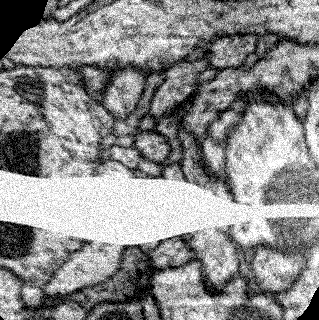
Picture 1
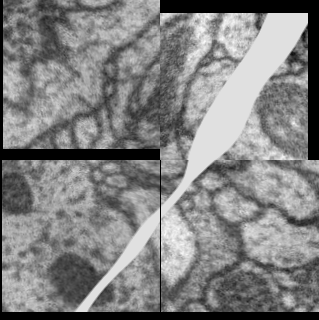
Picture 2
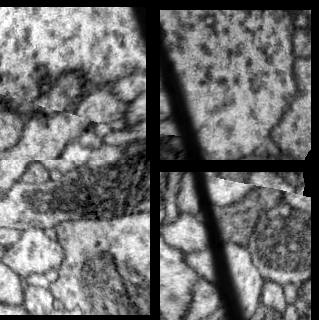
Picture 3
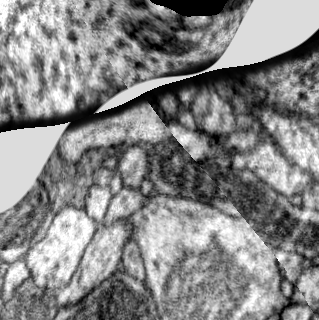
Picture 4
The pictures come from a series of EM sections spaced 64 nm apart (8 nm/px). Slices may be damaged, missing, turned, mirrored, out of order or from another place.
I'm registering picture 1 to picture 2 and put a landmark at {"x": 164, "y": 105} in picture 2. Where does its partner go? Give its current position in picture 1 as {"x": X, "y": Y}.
{"x": 233, "y": 98}

